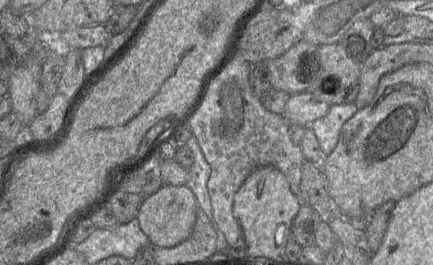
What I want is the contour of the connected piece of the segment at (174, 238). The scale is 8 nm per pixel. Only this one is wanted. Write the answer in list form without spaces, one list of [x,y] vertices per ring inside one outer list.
[[[163,185],[154,194],[143,198],[136,218],[140,228],[155,247],[173,247],[192,233],[199,206],[191,189],[186,185]]]

